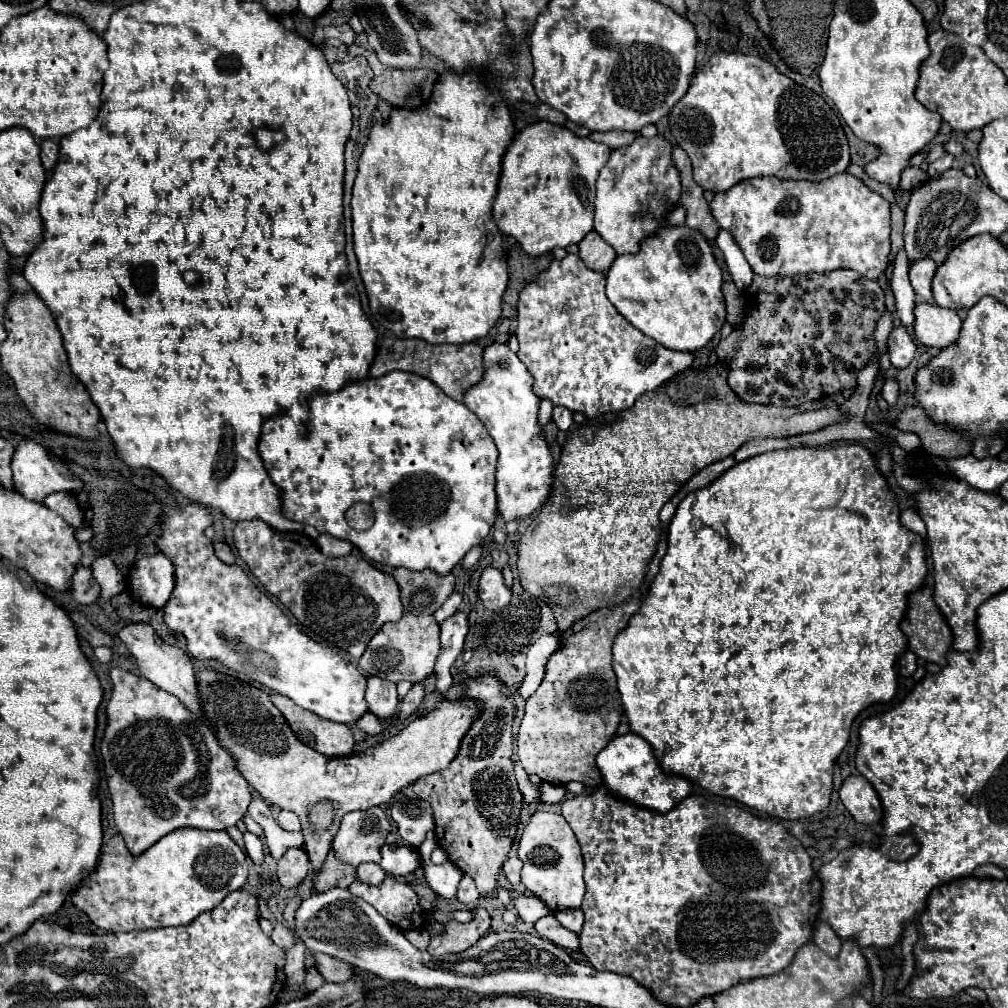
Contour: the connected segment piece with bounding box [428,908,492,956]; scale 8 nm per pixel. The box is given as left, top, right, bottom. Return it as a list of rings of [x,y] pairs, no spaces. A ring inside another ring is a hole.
[[[478,908],[472,922],[466,922],[466,924],[448,922],[444,926],[444,930],[446,930],[444,936],[436,936],[430,940],[428,952],[432,956],[464,952],[472,944],[476,944],[484,934],[488,934],[490,926],[492,926],[492,916],[484,908]]]

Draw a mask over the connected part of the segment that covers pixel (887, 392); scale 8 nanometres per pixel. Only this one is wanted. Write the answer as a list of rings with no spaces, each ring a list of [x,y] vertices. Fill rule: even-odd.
[[[892,376],[892,378],[888,378],[888,380],[884,382],[882,396],[884,396],[884,400],[886,400],[890,406],[894,406],[894,404],[896,404],[896,398],[898,398],[898,380],[896,380],[894,376]]]

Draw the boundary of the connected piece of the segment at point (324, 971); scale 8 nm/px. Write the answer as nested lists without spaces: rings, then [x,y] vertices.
[[[314,954],[316,968],[324,976],[326,982],[344,984],[354,976],[354,968],[348,966],[348,962],[340,962],[338,958],[328,958],[326,954]]]

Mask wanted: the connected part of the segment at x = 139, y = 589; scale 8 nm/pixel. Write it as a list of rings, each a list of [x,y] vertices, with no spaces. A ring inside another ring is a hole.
[[[164,554],[140,558],[130,570],[128,586],[130,594],[140,604],[160,610],[168,602],[174,588],[172,562],[168,562]]]

